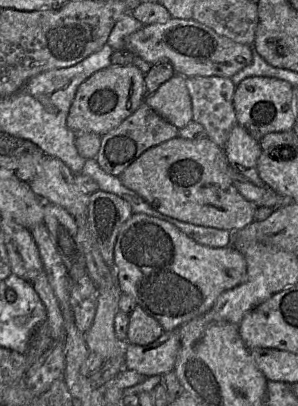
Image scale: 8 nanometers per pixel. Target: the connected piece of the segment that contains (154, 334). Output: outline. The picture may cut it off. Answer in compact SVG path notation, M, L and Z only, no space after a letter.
M137 304L130 314L126 342L146 346L156 341L163 333L165 332L161 324Z

